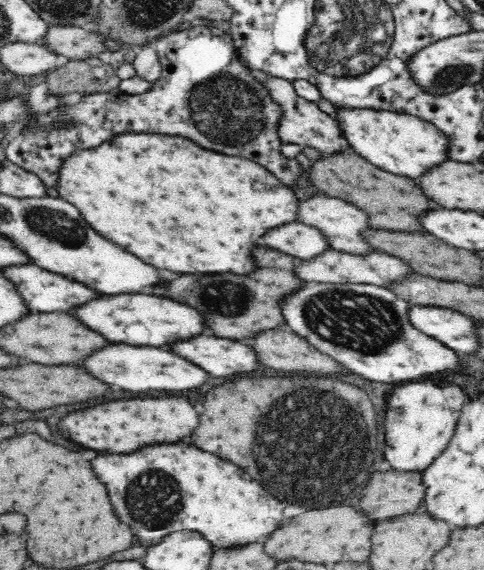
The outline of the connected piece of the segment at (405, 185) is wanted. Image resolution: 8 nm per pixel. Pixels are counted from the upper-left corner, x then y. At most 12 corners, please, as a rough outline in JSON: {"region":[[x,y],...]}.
{"region":[[349,150],[308,171],[312,188],[369,213],[373,229],[428,234],[431,197]]}

